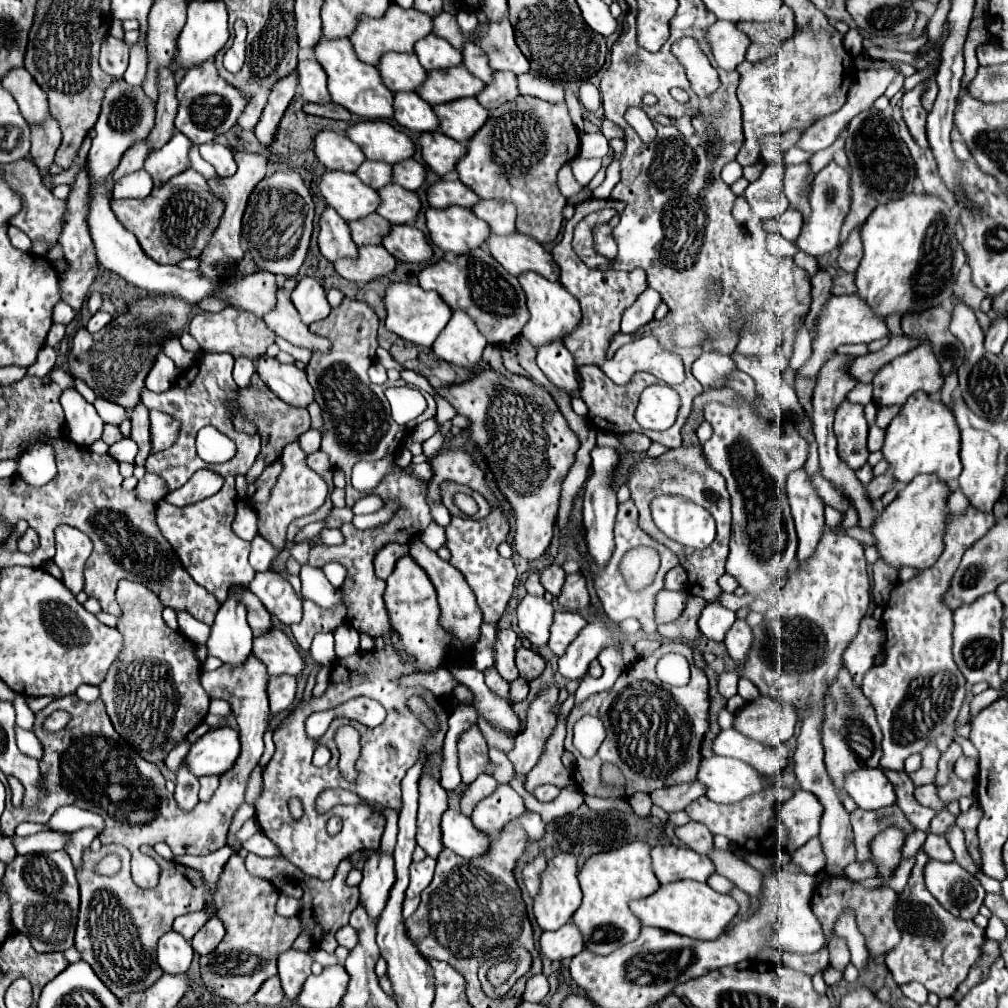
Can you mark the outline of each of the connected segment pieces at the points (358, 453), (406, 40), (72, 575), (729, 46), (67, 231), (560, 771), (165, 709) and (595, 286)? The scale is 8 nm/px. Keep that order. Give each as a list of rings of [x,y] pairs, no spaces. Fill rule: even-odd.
[[[344,299],[338,309],[318,323],[312,323],[312,333],[318,333],[332,341],[330,353],[314,353],[306,367],[308,381],[316,391],[316,403],[322,407],[326,435],[322,437],[322,451],[330,457],[330,463],[346,473],[350,483],[350,471],[360,459],[378,461],[386,453],[394,453],[400,443],[394,443],[398,435],[406,433],[404,425],[398,425],[390,417],[390,405],[384,392],[390,386],[404,386],[404,380],[388,380],[382,385],[370,381],[368,369],[376,359],[378,349],[378,317],[364,303],[356,299]]]
[[[392,3],[386,11],[386,15],[382,19],[370,19],[364,17],[356,31],[352,33],[350,41],[354,45],[354,51],[358,55],[360,61],[376,65],[380,61],[380,57],[388,51],[396,51],[396,53],[414,53],[414,43],[418,39],[422,39],[426,33],[432,31],[432,17],[426,13],[420,13],[416,9],[404,9],[396,3]]]
[[[70,525],[56,527],[56,557],[54,563],[64,573],[64,585],[72,593],[84,589],[84,563],[92,553],[90,537]]]
[[[716,21],[708,27],[704,37],[712,49],[716,65],[726,71],[736,69],[736,65],[744,61],[744,55],[750,45],[748,35],[738,31],[736,23],[730,21]]]
[[[82,169],[76,177],[76,181],[72,183],[72,191],[68,195],[68,213],[66,213],[66,223],[64,223],[64,229],[60,233],[60,245],[62,245],[62,253],[64,253],[64,259],[70,263],[70,269],[66,273],[60,275],[60,289],[62,289],[62,301],[68,303],[76,315],[80,315],[80,309],[82,309],[82,303],[88,295],[88,289],[92,285],[92,281],[96,279],[96,273],[98,273],[98,259],[94,255],[94,243],[92,243],[92,237],[90,237],[90,231],[86,227],[86,195],[90,191],[90,183],[88,183],[88,175],[86,171]]]
[[[558,719],[556,727],[554,727],[554,735],[550,735],[542,759],[526,775],[524,785],[528,791],[532,791],[534,787],[544,785],[544,783],[552,783],[560,789],[574,785],[572,771],[566,769],[560,761],[560,757],[564,753],[564,735],[566,735],[566,719]]]
[[[124,579],[118,583],[116,601],[122,607],[116,629],[124,635],[124,649],[100,683],[102,701],[118,735],[132,743],[146,761],[158,763],[204,721],[210,697],[198,683],[202,667],[194,655],[194,643],[164,623],[164,605],[158,595],[142,583]]]
[[[586,199],[582,203],[578,203],[574,209],[574,217],[566,221],[564,227],[564,235],[562,241],[554,247],[552,257],[556,261],[556,265],[560,267],[560,283],[570,291],[570,295],[574,295],[582,307],[582,323],[580,327],[570,333],[564,339],[566,349],[572,353],[576,367],[582,365],[600,365],[606,359],[606,347],[610,347],[610,339],[620,331],[620,322],[624,311],[636,301],[636,297],[648,287],[646,285],[646,273],[642,269],[634,269],[634,271],[596,271],[590,269],[582,263],[582,259],[578,259],[578,255],[574,253],[570,241],[572,241],[572,229],[576,225],[576,221],[580,221],[584,215],[594,213],[598,209],[606,209],[606,207],[614,207],[618,211],[622,211],[626,207],[626,203],[622,201],[614,201],[614,199]]]

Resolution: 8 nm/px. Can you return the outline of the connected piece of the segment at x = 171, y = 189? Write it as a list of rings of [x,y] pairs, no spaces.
[[[186,169],[144,199],[114,199],[114,213],[118,221],[136,235],[148,257],[158,263],[180,263],[188,257],[200,257],[202,249],[208,245],[214,229],[218,227],[224,213],[224,203],[214,193],[210,193],[208,201],[208,183],[204,177],[194,169]]]

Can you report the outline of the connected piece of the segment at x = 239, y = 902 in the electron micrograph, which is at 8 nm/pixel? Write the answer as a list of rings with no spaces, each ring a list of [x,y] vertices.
[[[234,853],[226,869],[222,871],[208,915],[216,915],[224,921],[226,937],[210,955],[200,955],[200,977],[204,985],[234,1005],[244,1005],[260,989],[260,985],[276,975],[276,959],[282,951],[288,951],[294,939],[300,935],[300,919],[282,919],[274,905],[278,901],[278,889],[260,877],[246,871],[244,859]]]

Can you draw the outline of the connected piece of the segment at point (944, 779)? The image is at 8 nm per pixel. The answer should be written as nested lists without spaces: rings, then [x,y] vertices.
[[[952,743],[952,745],[948,747],[948,751],[944,751],[944,753],[940,755],[938,773],[936,773],[936,779],[934,779],[934,785],[936,785],[936,787],[942,787],[942,785],[948,783],[948,779],[950,779],[950,775],[952,775],[952,771],[954,771],[954,763],[956,763],[956,759],[958,759],[960,755],[962,755],[962,749],[960,749],[958,743]]]

